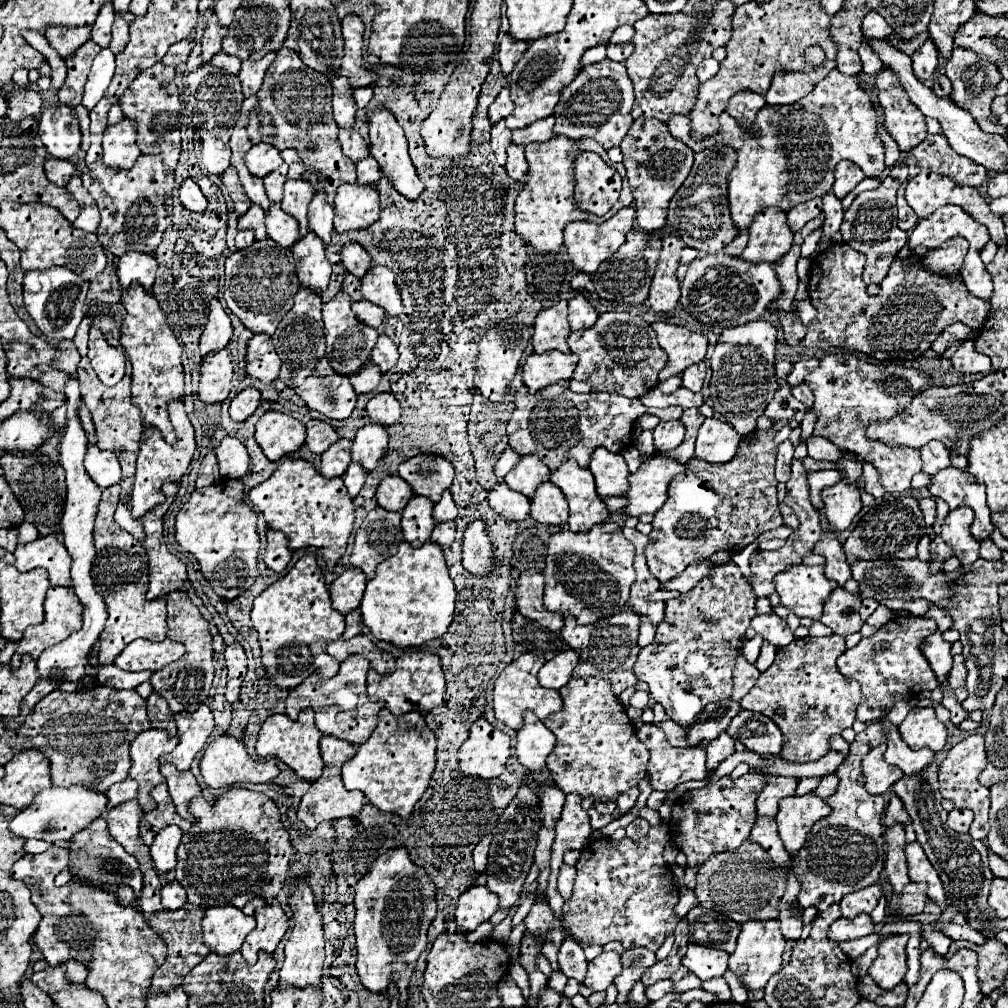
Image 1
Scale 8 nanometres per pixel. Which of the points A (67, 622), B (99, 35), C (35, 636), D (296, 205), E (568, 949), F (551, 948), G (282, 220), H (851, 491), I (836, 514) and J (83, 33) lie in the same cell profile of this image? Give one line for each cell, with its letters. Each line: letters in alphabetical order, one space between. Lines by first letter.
A C
B
D
E
F
G
H I
J

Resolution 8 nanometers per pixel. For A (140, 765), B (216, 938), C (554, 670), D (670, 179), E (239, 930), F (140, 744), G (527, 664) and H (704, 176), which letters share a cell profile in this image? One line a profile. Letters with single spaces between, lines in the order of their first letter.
A F
B E
C
D
G
H

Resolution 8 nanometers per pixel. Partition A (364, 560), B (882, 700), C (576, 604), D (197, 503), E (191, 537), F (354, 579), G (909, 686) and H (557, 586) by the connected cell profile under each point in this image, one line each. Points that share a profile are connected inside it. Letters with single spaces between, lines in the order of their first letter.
A
B G
C H
D E
F

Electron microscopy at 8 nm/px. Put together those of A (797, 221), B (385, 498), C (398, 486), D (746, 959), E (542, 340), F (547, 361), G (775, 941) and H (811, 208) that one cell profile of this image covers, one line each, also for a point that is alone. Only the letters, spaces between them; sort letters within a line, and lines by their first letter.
A H
B C
D G
E
F

